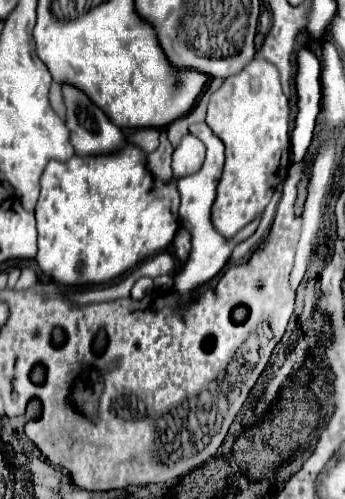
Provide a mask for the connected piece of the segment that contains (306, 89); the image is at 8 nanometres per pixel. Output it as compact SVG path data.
M311 50L297 52L297 74L295 74L295 90L297 90L297 116L295 128L291 132L291 158L305 158L321 102L321 64Z

